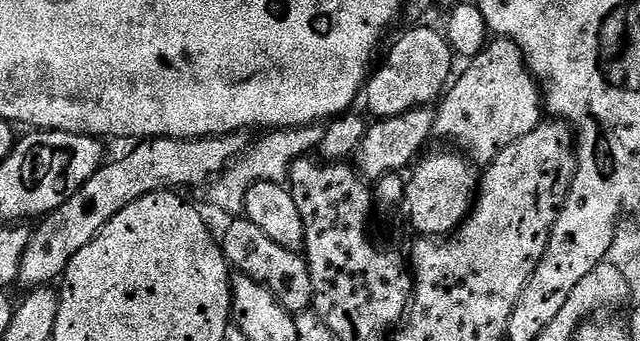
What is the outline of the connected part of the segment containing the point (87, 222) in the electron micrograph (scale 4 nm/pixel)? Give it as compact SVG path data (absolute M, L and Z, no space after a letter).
M245 132L225 133L222 137L196 137L192 141L179 141L177 137L156 137L135 144L138 146L131 153L124 154L119 161L107 160L95 171L92 179L88 179L84 187L80 187L80 191L76 191L76 195L68 199L68 203L56 207L56 211L46 214L37 222L38 227L33 228L30 242L24 251L24 259L20 259L17 284L23 285L23 290L29 291L57 282L65 274L68 263L73 257L81 249L88 247L88 243L92 243L92 239L96 239L96 235L102 228L112 223L112 219L116 219L116 215L120 215L120 211L124 211L128 203L136 203L136 199L149 193L181 190L181 185L203 184L202 186L205 186L246 152L248 148L246 137Z

